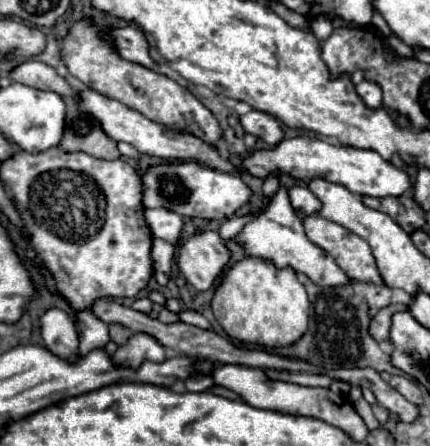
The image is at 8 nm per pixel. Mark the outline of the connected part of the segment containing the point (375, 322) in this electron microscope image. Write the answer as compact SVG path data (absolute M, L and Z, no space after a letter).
M394 303L394 305L388 305L384 309L378 311L378 315L372 319L370 323L370 335L376 339L376 341L382 341L390 335L390 317L402 309L410 309L410 305L404 305L404 303Z

